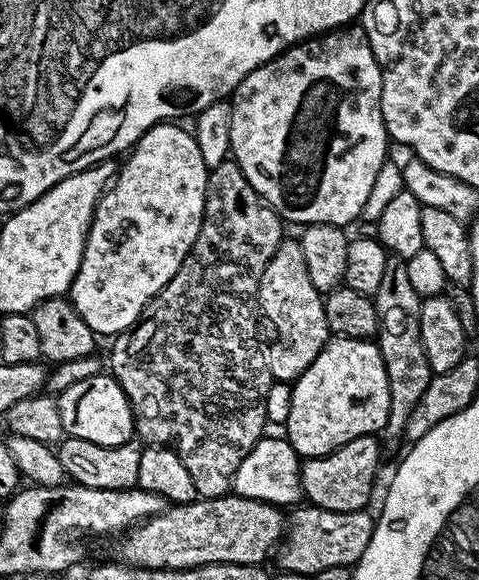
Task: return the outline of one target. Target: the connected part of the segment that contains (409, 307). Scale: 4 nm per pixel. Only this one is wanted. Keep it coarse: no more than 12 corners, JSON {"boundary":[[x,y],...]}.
{"boundary":[[389,255],[371,299],[400,441],[435,375],[423,350],[423,297]]}

